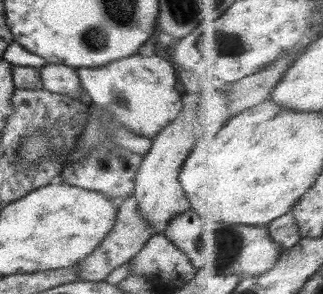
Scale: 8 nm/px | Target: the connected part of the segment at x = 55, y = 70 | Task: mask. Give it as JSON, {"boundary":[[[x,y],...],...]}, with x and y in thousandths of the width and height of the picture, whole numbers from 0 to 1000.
{"boundary":[[[146,218],[121,231],[133,303],[238,337],[257,296],[232,231],[189,218]]]}

